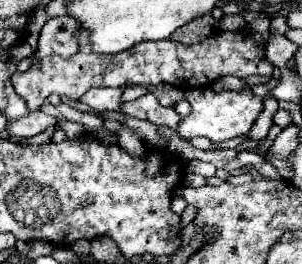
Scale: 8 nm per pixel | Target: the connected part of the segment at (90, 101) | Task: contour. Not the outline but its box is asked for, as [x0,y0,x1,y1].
[79,88,121,112]

